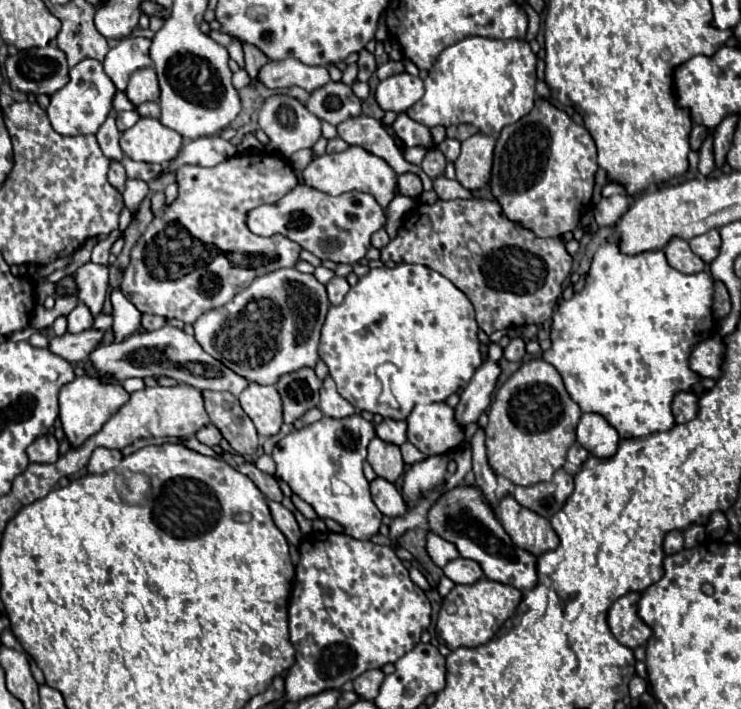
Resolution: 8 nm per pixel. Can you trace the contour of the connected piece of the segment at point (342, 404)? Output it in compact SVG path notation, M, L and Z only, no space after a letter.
M328 375L324 379L324 385L320 389L320 405L318 409L326 415L326 417L332 417L332 419L342 419L342 417L350 417L356 413L356 409L340 397L340 393L336 391L336 385L334 385L334 379Z

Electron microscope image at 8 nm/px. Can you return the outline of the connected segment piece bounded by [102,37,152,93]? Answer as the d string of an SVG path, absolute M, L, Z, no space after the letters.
M134 37L134 39L122 39L116 47L112 47L106 55L104 69L106 75L114 81L118 91L126 91L128 79L136 69L152 65L150 59L150 39L146 37Z

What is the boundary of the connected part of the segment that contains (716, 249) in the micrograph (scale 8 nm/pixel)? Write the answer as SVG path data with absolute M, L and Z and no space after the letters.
M716 229L704 233L704 235L698 235L694 239L688 241L690 243L690 249L704 261L704 263L712 263L718 253L720 253L720 233Z

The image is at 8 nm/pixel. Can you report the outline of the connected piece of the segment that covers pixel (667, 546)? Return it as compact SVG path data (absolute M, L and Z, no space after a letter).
M670 531L664 539L664 553L666 555L672 555L672 553L678 553L682 551L684 547L684 537L682 537L682 531Z

